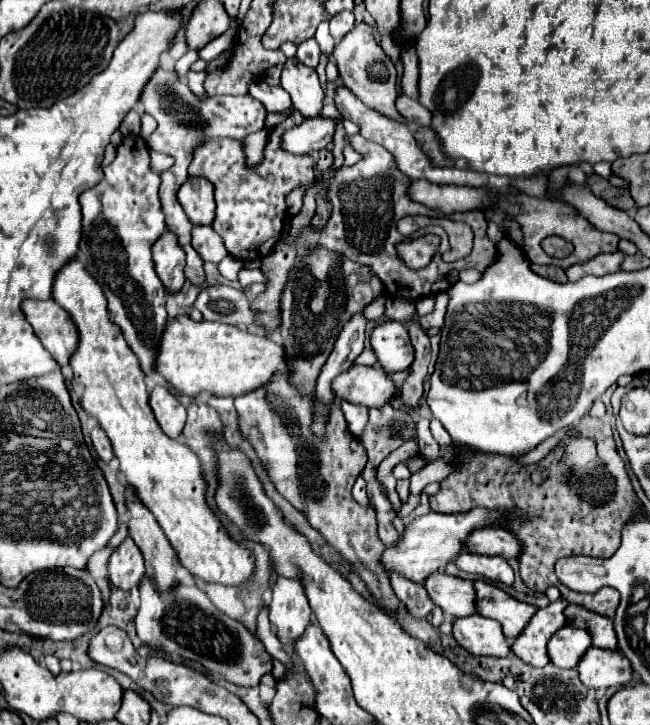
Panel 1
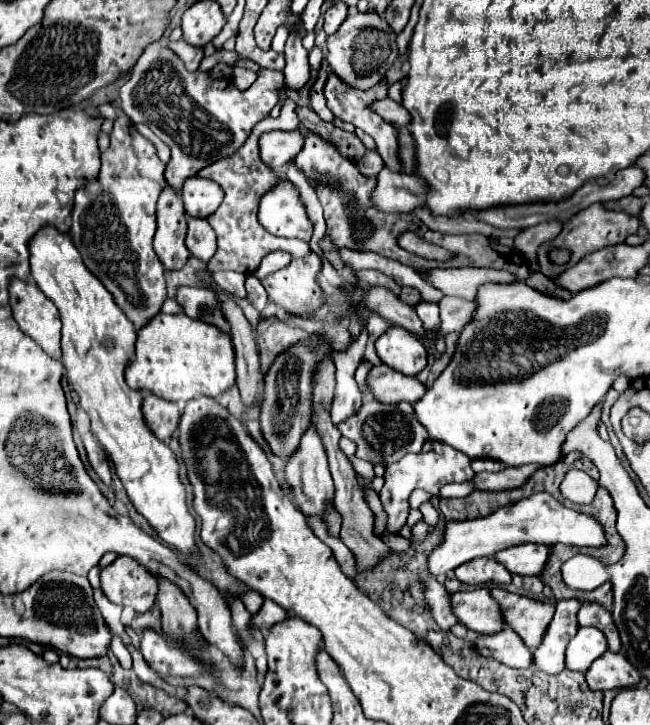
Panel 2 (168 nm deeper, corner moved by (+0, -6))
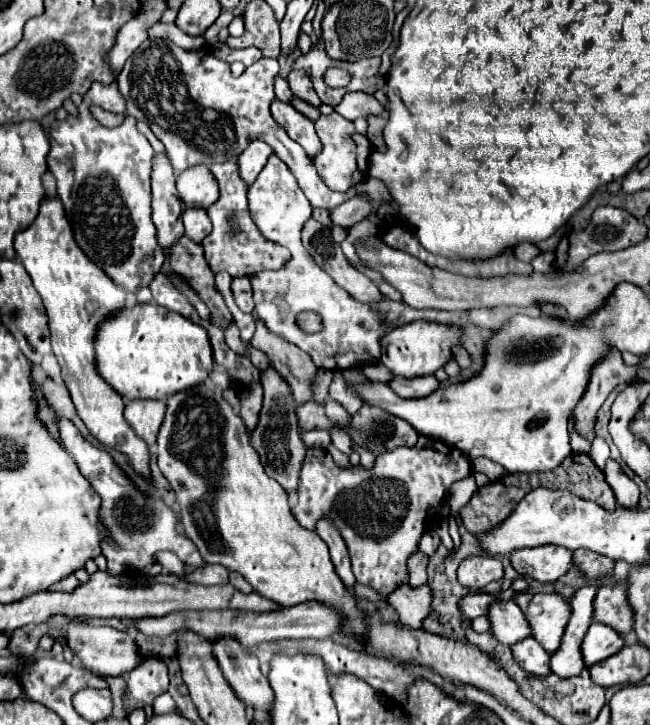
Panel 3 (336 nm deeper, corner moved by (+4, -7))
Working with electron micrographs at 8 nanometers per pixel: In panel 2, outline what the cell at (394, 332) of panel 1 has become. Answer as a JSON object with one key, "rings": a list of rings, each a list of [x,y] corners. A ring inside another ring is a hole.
{"rings":[[[389,327],[377,341],[379,359],[405,375],[417,375],[427,365],[425,347],[403,327]]]}

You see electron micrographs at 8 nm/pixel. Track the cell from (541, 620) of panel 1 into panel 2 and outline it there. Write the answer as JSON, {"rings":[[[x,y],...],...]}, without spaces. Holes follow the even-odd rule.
{"rings":[[[577,599],[557,601],[557,611],[549,629],[545,631],[543,643],[533,653],[533,665],[545,673],[557,675],[565,667],[565,647],[577,633],[577,611],[581,603]]]}

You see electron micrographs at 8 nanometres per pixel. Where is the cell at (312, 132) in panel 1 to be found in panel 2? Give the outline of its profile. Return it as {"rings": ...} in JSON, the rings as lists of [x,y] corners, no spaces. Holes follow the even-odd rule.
{"rings":[[[269,131],[259,139],[261,159],[277,173],[285,169],[305,145],[305,137],[301,131]]]}

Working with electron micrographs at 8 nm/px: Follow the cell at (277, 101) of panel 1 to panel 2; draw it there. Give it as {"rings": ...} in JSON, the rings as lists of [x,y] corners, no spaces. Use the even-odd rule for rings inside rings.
{"rings":[[[233,69],[233,85],[239,89],[239,91],[247,91],[253,81],[257,79],[255,73],[251,71],[245,71],[245,69]]]}

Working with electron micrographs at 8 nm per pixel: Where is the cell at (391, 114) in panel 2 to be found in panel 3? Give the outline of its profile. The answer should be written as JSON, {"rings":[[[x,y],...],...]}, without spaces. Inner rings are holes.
{"rings":[[[349,92],[349,94],[345,94],[345,98],[341,100],[341,104],[335,106],[335,110],[347,120],[367,118],[371,114],[383,114],[383,106],[375,100],[375,96],[365,94],[365,92]]]}

